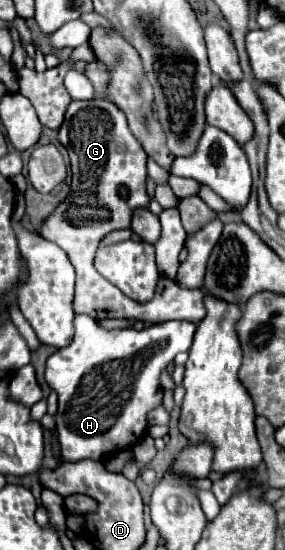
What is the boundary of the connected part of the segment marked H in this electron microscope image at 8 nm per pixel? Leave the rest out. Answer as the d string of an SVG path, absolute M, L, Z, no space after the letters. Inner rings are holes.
M83 314L75 316L75 336L67 348L57 350L47 360L45 378L49 386L59 396L59 412L55 416L57 434L61 444L61 456L67 462L77 460L105 460L111 454L123 452L139 442L147 432L147 414L163 400L163 388L159 384L159 374L167 364L179 354L187 352L193 344L193 334L197 330L195 322L175 320L163 322L145 330L105 330L93 318Z

